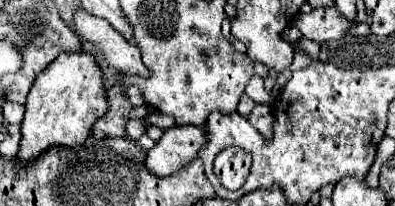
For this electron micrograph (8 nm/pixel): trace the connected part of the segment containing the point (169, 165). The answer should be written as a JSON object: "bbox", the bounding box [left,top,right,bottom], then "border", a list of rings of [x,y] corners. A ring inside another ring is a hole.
{"bbox":[145,126,205,178],"border":[[[175,126],[175,128],[169,128],[169,130],[163,132],[161,140],[157,140],[155,146],[147,152],[145,168],[151,174],[159,176],[159,178],[171,176],[179,168],[183,168],[187,162],[191,162],[197,156],[197,150],[201,150],[203,144],[205,144],[205,130],[197,130],[197,126]]]}

